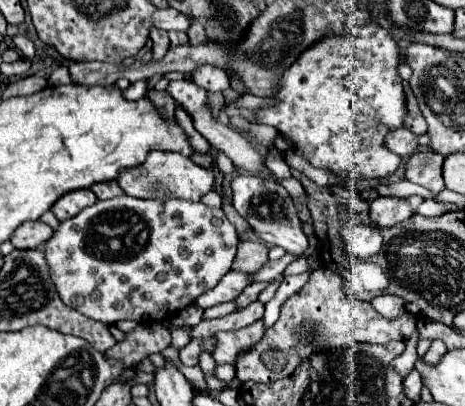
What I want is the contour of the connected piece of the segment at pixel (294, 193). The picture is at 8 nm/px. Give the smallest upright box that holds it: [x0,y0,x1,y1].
[280,177,306,197]

